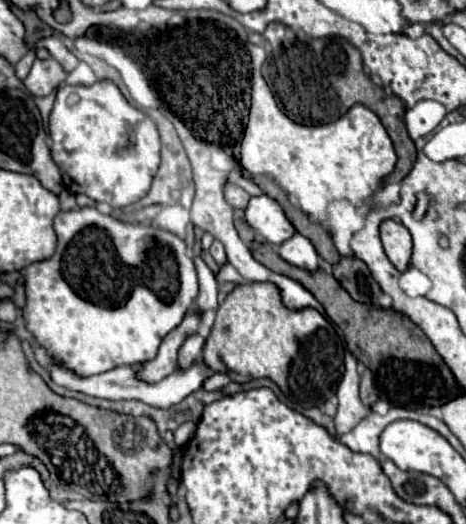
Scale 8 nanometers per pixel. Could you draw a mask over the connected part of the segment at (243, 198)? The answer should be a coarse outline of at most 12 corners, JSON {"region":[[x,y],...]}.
{"region":[[233,183],[225,187],[225,199],[233,209],[247,207],[251,197]]}

